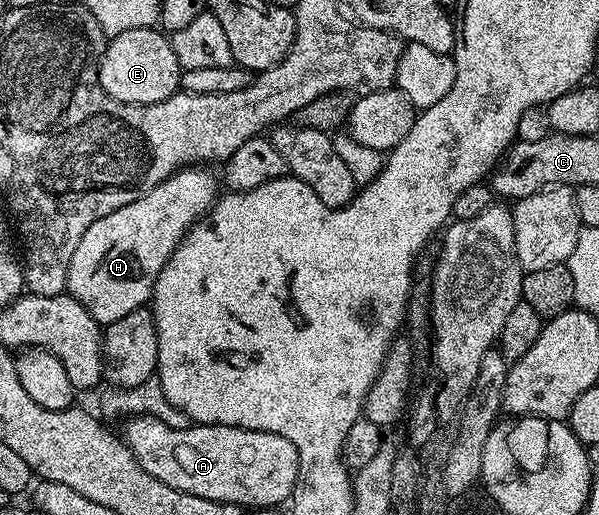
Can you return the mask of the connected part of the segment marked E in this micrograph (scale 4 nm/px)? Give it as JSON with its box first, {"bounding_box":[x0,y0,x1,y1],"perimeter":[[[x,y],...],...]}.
{"bounding_box":[99,27,182,105],"perimeter":[[[144,27],[127,29],[127,33],[114,35],[106,42],[99,65],[99,81],[115,101],[151,105],[177,94],[182,72],[172,42],[157,27]]]}

